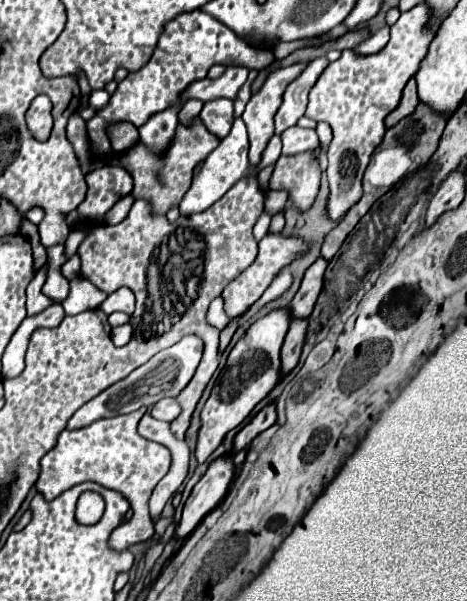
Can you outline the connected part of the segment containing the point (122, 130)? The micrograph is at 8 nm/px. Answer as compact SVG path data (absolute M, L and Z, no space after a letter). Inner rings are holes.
M117 121L117 123L109 125L107 134L110 138L113 152L117 155L119 155L119 151L129 149L139 139L137 127L133 123L125 123L125 121Z

